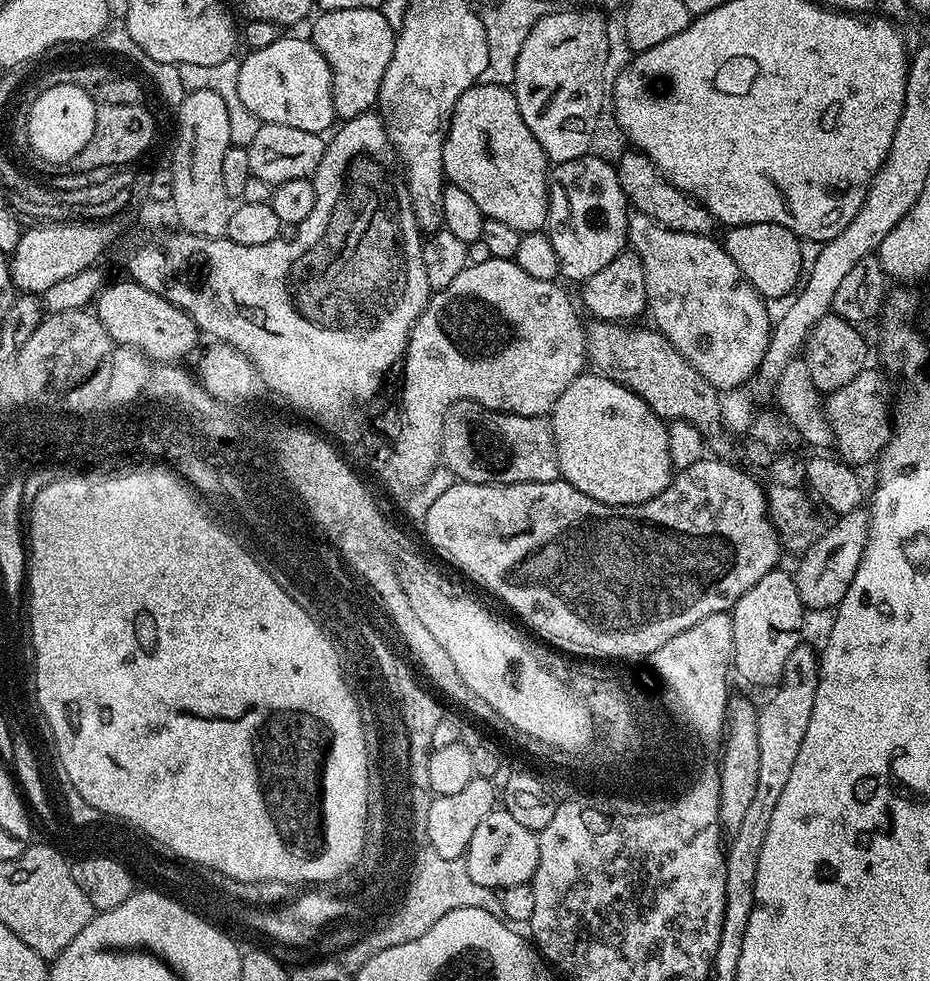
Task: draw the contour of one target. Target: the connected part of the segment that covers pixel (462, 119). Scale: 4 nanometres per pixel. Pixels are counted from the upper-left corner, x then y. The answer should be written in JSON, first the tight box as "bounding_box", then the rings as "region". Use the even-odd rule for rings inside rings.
{"bounding_box":[442,82,550,234],"region":[[[477,82],[464,91],[452,111],[452,124],[444,139],[442,162],[447,183],[458,186],[458,190],[466,190],[487,219],[506,222],[506,226],[514,226],[514,230],[521,234],[539,232],[547,225],[550,161],[542,146],[538,146],[538,138],[530,134],[530,126],[522,122],[511,87]]]}

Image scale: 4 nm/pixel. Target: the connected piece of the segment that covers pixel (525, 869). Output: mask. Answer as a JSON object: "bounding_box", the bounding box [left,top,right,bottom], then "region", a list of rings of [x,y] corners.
{"bounding_box":[466,810,539,890],"region":[[[494,810],[482,818],[478,830],[474,830],[474,838],[470,838],[466,859],[468,873],[478,886],[486,886],[493,890],[503,890],[510,886],[527,884],[538,870],[539,835],[526,826],[522,826],[515,818],[503,810]]]}

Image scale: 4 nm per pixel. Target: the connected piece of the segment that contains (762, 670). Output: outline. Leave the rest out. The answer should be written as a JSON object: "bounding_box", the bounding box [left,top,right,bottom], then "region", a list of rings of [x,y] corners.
{"bounding_box":[730,570,806,689],"region":[[[777,570],[754,582],[754,586],[750,586],[750,590],[738,598],[730,615],[734,622],[732,663],[735,675],[760,688],[771,689],[779,685],[786,658],[790,658],[790,650],[802,642],[800,627],[806,615],[805,606],[798,598],[793,573]]]}

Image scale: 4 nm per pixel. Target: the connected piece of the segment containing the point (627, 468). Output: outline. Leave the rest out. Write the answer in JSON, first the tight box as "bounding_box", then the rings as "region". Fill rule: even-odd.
{"bounding_box":[550,374,674,504],"region":[[[581,374],[550,413],[550,423],[556,434],[560,475],[582,494],[603,504],[644,504],[653,500],[671,482],[674,469],[670,458],[668,424],[627,386],[607,376]]]}

